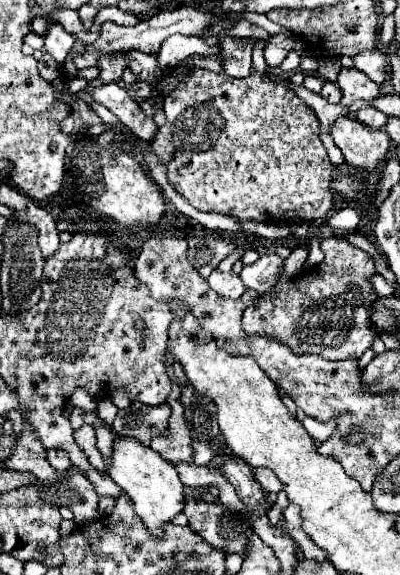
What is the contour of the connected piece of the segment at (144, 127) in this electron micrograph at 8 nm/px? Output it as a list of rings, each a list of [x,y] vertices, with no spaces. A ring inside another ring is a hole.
[[[105,84],[99,88],[87,88],[85,90],[95,102],[107,106],[139,140],[153,140],[157,134],[157,124],[153,118],[147,118],[143,108],[133,100],[133,96],[127,94],[127,90],[119,84]]]

